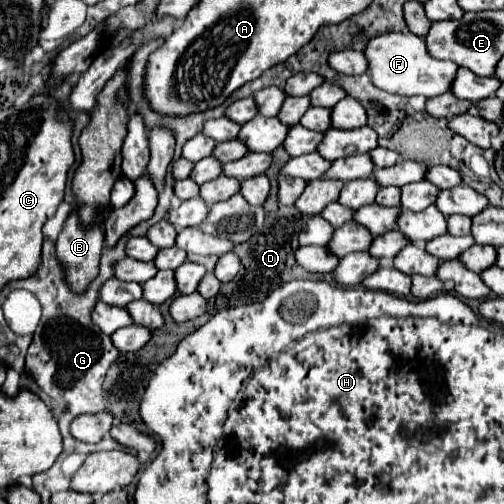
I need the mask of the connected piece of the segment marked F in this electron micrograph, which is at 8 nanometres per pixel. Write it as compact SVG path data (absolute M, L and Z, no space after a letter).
M386 32L382 36L370 38L364 48L364 56L368 60L368 74L374 86L400 96L422 94L432 98L444 94L450 90L450 78L454 78L454 70L458 70L454 62L430 58L430 54L426 54L424 40L410 32Z

